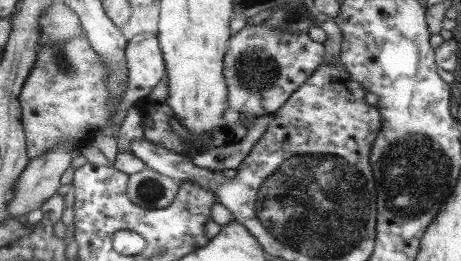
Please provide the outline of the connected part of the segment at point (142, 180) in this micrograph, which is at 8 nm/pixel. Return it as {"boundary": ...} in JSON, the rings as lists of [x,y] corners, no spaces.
{"boundary":[[[147,167],[142,172],[130,176],[127,194],[140,208],[166,208],[175,202],[179,184],[171,177]]]}

